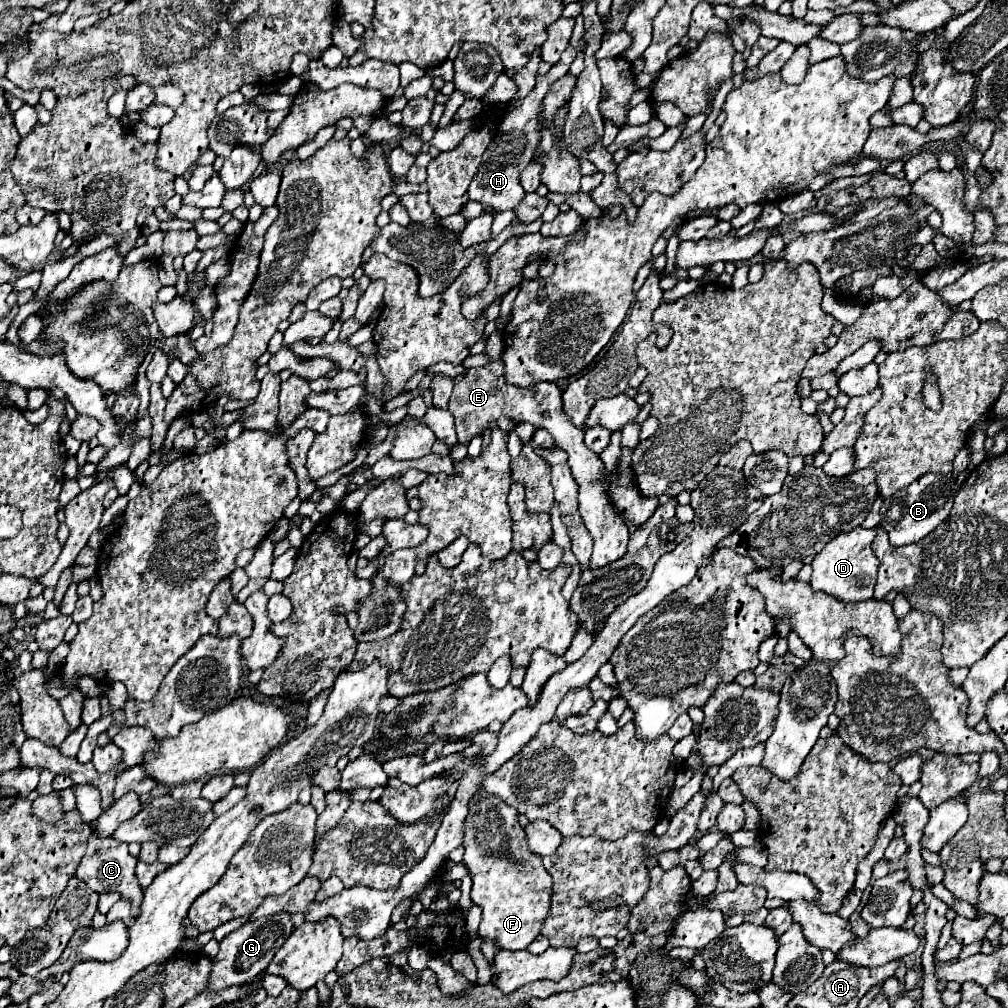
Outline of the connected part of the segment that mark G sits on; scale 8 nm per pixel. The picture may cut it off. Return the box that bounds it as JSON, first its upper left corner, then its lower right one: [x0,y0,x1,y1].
[206,912,294,992]

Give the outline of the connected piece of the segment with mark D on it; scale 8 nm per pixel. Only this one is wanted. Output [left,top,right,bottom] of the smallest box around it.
[810,526,878,602]

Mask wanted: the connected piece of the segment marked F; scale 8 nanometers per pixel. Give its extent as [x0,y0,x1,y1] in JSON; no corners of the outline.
[464,796,554,948]

